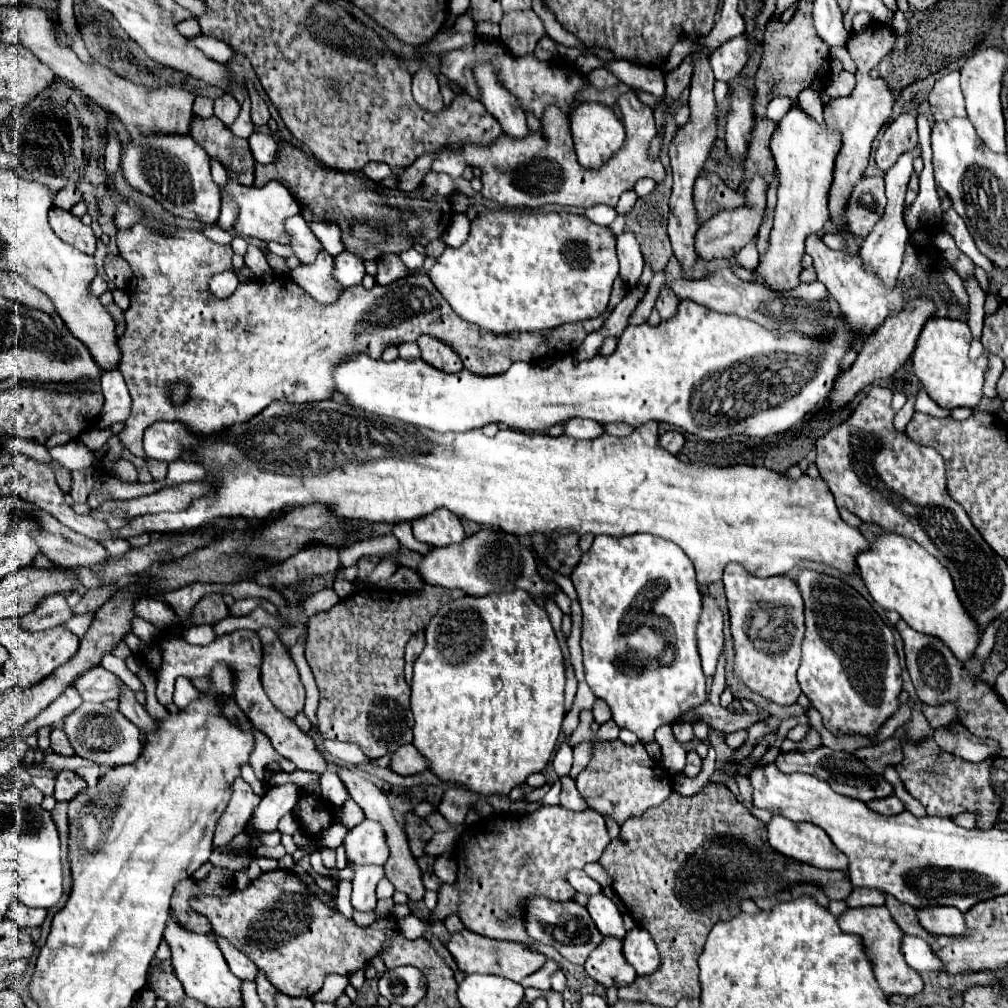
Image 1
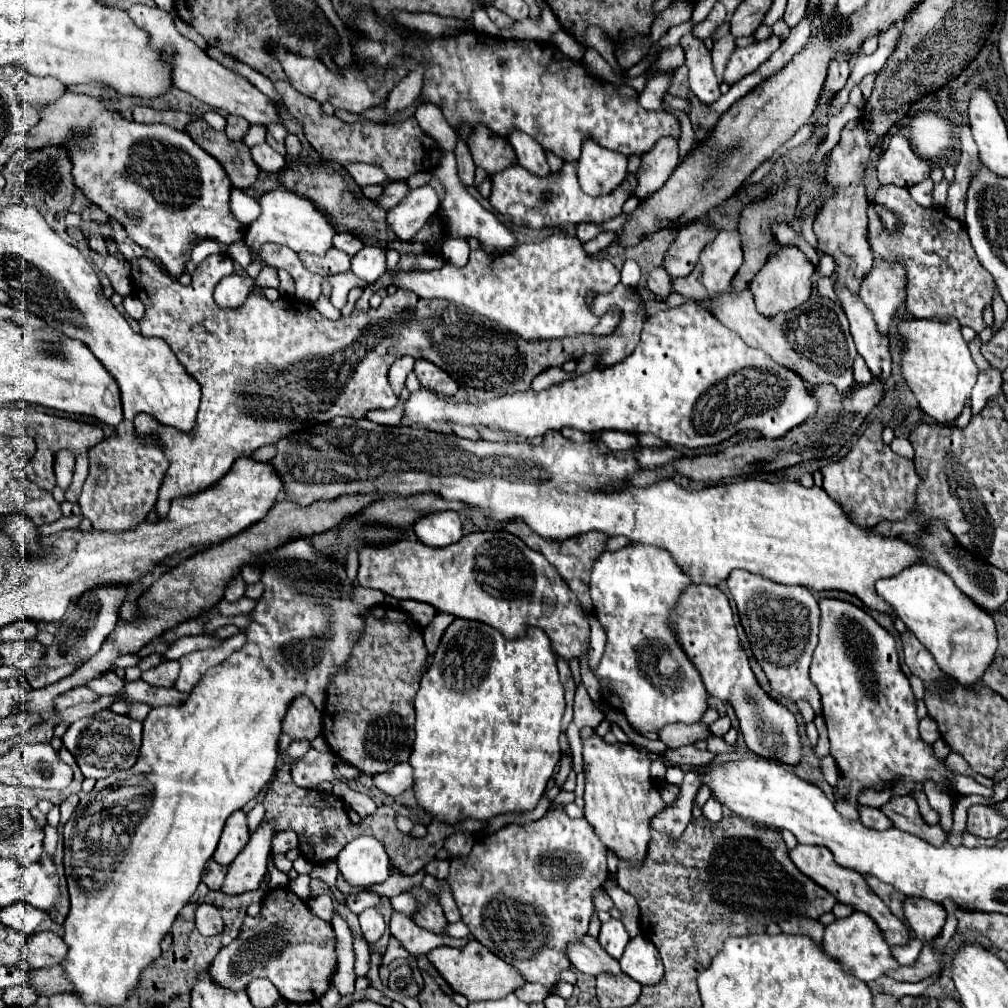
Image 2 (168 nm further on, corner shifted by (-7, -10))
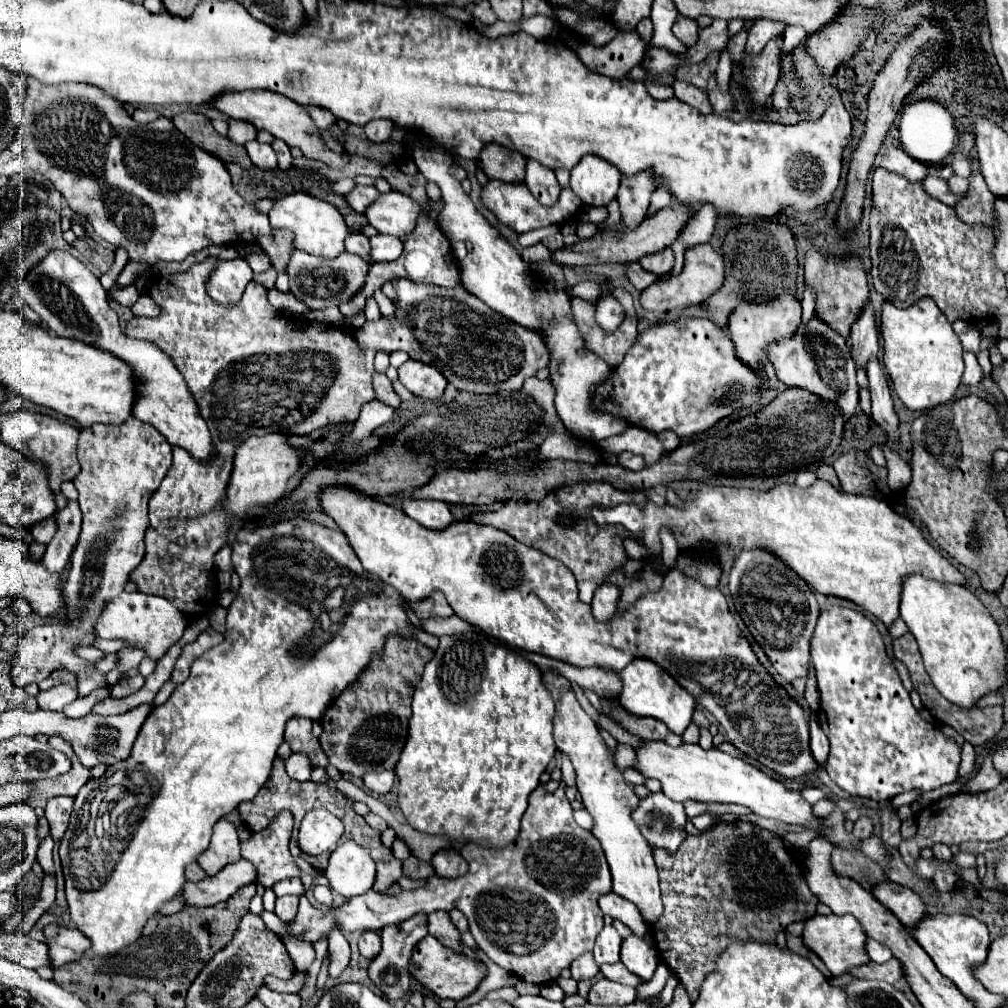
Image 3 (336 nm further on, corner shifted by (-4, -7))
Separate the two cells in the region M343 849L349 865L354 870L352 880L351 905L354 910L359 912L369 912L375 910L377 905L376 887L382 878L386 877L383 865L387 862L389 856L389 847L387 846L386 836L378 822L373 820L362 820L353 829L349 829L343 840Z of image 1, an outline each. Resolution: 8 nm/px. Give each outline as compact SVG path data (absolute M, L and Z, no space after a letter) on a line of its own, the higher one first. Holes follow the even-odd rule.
M369 819L349 829L343 840L343 849L351 866L383 866L390 853L381 825Z
M365 865L354 866L352 880L351 905L359 912L375 910L377 905L376 887L382 878L386 877L383 866Z

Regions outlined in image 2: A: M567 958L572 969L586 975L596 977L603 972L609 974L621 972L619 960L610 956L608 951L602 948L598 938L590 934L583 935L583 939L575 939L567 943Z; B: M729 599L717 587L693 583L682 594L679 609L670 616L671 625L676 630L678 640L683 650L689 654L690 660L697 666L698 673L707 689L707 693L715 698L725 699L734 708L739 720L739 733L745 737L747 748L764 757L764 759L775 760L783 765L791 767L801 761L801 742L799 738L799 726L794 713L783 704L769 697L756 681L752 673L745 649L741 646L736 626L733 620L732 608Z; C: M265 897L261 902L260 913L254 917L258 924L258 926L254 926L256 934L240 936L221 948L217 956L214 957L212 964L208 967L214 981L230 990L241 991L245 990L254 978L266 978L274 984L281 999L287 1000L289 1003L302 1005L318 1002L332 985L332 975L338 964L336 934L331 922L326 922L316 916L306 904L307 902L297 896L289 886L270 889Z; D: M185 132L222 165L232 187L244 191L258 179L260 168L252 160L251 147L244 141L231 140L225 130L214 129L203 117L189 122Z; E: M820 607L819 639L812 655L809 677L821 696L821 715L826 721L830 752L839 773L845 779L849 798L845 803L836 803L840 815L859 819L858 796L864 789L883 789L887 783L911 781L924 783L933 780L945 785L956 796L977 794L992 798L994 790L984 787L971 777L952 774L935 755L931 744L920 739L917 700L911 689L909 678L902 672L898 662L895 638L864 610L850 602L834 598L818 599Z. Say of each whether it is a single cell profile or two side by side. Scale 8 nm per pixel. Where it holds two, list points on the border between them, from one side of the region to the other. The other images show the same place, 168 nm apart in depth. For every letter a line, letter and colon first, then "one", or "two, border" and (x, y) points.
A: one
B: one
C: one
D: one
E: one

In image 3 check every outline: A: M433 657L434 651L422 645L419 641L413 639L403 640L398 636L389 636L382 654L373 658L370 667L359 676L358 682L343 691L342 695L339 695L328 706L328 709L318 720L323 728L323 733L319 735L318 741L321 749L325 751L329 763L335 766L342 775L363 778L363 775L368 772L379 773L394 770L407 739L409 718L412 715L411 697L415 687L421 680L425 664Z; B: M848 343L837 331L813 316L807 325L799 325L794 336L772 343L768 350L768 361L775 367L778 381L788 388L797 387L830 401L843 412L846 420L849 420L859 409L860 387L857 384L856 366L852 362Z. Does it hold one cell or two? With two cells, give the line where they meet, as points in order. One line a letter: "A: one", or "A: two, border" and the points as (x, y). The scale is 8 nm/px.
A: one
B: one

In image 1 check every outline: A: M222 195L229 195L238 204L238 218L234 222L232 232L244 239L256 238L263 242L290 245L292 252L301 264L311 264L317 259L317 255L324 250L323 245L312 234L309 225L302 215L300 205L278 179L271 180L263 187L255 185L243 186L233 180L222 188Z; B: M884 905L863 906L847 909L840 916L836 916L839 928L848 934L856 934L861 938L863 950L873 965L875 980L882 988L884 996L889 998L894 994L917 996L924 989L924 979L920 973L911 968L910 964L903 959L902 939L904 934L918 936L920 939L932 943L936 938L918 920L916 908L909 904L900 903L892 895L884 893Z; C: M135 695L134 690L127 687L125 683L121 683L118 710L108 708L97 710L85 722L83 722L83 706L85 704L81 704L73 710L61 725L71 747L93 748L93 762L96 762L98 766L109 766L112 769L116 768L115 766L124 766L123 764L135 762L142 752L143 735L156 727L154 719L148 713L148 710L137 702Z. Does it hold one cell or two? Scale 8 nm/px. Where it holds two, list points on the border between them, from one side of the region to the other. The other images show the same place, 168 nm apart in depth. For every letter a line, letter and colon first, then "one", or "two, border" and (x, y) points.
A: two, border (301, 215), (292, 215), (285, 222), (285, 229), (290, 244)
B: two, border (885, 905), (895, 923), (904, 933)
C: two, border (117, 710), (130, 720), (142, 735)

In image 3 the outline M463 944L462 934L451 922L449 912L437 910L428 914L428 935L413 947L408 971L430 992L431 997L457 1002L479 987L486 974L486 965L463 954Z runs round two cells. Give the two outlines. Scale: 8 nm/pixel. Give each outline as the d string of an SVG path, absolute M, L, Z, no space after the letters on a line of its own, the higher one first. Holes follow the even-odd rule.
M442 910L428 914L428 934L433 935L447 950L463 954L463 940L459 929L451 922L449 912Z
M428 934L413 947L411 960L408 963L408 971L430 992L431 997L436 996L441 999L452 999L455 1002L463 997L468 997L479 987L486 974L486 965L470 959L465 954L456 954L447 950L443 944Z

